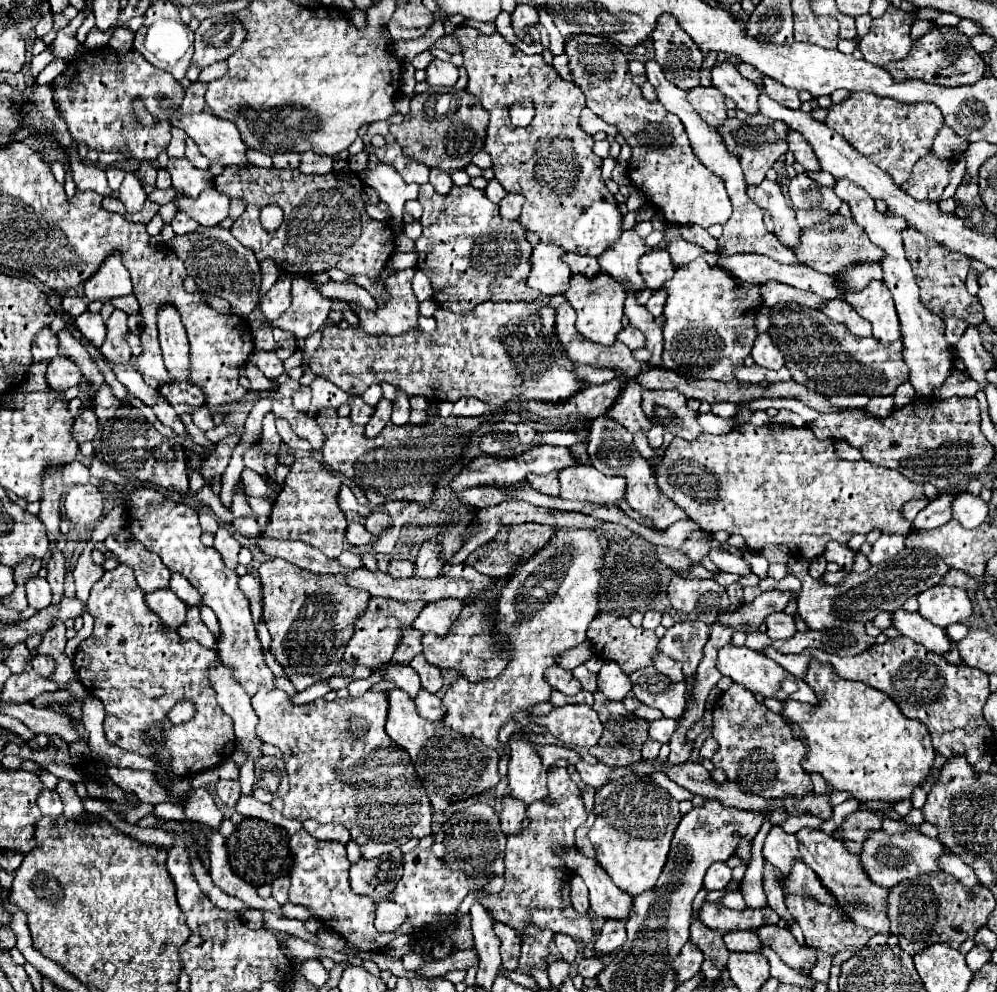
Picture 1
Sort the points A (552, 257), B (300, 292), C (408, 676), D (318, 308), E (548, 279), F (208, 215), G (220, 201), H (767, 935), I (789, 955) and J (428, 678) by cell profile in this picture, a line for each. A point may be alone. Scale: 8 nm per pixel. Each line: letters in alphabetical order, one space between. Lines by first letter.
A E
B D
C
F G
H I
J

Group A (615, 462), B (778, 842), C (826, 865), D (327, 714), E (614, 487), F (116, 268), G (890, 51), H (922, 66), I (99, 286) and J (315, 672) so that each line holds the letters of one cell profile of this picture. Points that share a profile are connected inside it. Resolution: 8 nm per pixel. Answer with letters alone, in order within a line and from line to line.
A
B
C
D
E
F I
G
H
J

